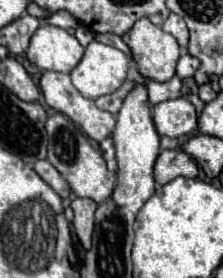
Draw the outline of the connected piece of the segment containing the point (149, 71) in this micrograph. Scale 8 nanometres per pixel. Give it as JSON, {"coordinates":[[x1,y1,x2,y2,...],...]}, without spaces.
{"coordinates":[[138,19,130,31,122,35,132,51,138,73,150,81,168,81,176,73,180,47,170,33,152,25,148,19]]}

